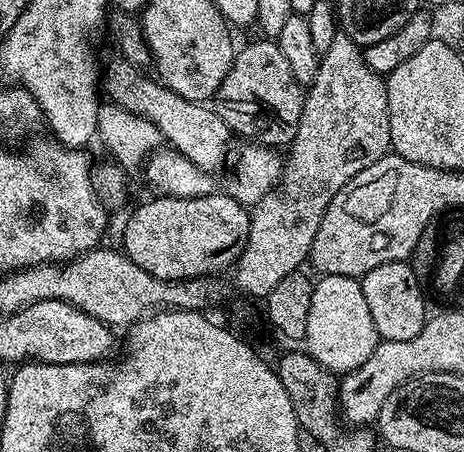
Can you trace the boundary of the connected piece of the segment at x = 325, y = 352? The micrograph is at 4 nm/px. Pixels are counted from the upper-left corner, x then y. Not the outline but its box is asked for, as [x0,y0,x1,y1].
[303,275,381,375]

